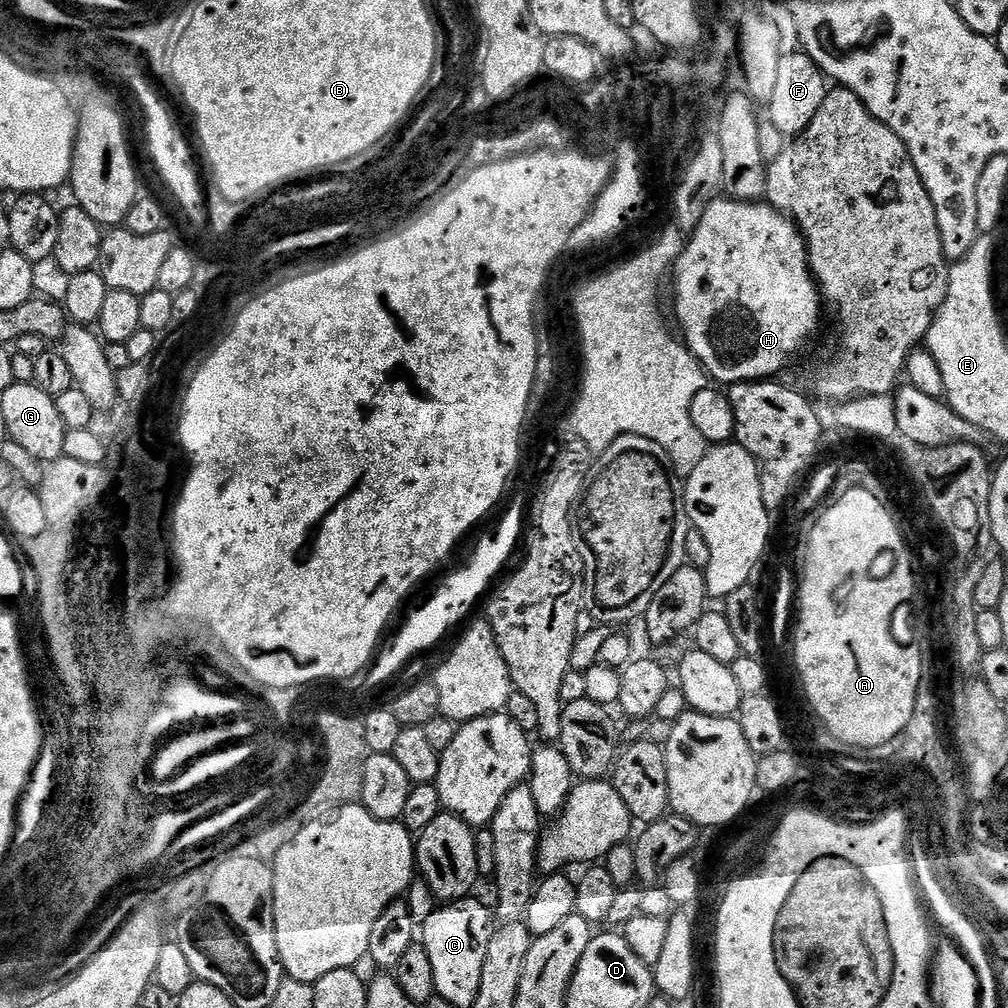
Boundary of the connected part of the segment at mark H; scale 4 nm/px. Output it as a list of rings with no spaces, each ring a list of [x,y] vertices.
[[[717,198],[712,201],[710,207],[705,210],[702,214],[702,222],[698,222],[698,226],[691,234],[687,237],[686,243],[684,245],[683,252],[680,253],[679,260],[676,261],[674,265],[674,276],[676,272],[676,316],[680,319],[680,328],[684,331],[684,336],[682,335],[683,343],[688,345],[688,349],[692,351],[692,355],[695,356],[696,361],[698,361],[705,370],[705,373],[709,377],[712,376],[717,385],[720,386],[731,386],[733,384],[741,384],[747,380],[767,380],[769,378],[776,378],[780,371],[799,354],[804,348],[804,343],[811,338],[816,332],[816,327],[820,324],[820,308],[822,312],[822,292],[818,287],[816,278],[812,274],[812,268],[808,265],[808,245],[804,243],[804,236],[801,234],[800,229],[796,226],[796,221],[792,219],[791,216],[783,213],[778,208],[773,208],[771,204],[767,202],[749,202],[746,200],[734,200],[731,198]]]

